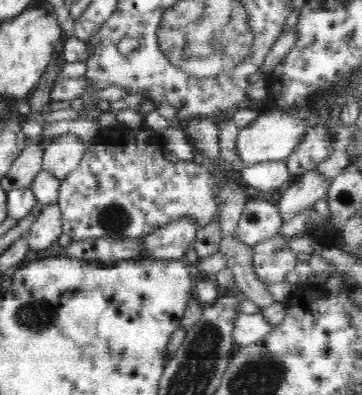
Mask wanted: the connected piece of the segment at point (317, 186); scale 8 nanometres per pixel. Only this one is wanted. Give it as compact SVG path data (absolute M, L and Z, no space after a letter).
M312 170L285 189L277 206L283 223L288 223L300 211L314 207L317 201L324 199L332 179L327 179Z

